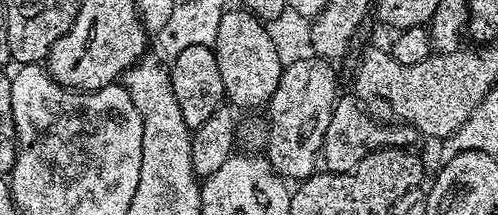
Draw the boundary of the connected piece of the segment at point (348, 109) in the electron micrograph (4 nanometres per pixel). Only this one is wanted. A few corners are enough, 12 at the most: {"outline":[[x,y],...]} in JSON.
{"outline":[[340,97],[321,162],[344,174],[374,150],[411,148],[417,128],[384,124]]}

